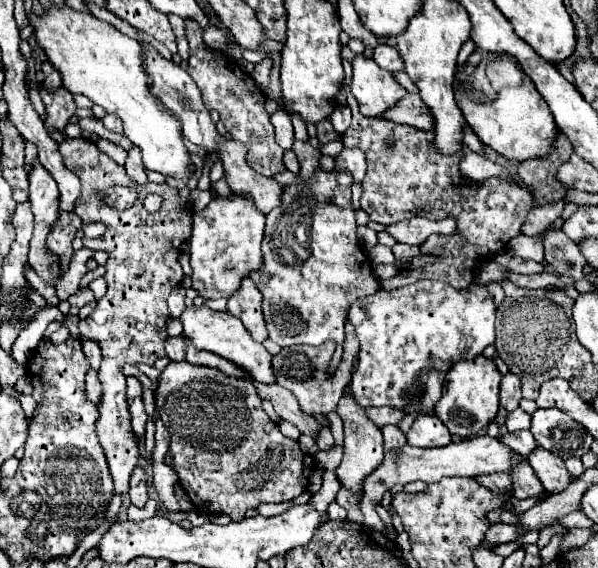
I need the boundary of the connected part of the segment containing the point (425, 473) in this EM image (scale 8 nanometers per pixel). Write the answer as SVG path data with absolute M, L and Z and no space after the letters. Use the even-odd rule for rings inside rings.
M476 436L476 438L470 438L470 440L464 438L460 442L452 442L446 448L428 448L428 450L424 450L424 448L404 446L398 452L386 454L382 464L372 474L368 474L368 478L364 480L366 482L364 500L360 504L365 516L364 524L378 532L385 530L385 523L374 510L376 502L382 500L380 504L390 513L392 524L396 531L401 533L404 530L401 518L398 514L390 511L392 495L390 490L386 491L386 488L392 488L394 484L408 484L408 482L416 482L416 480L438 482L440 478L446 478L446 476L462 476L462 478L470 476L470 478L474 478L478 474L510 472L510 466L512 466L510 458L512 456L514 456L514 452L508 446L502 446L502 442L498 442L498 438L490 438L490 436ZM384 492L386 493L384 494Z

